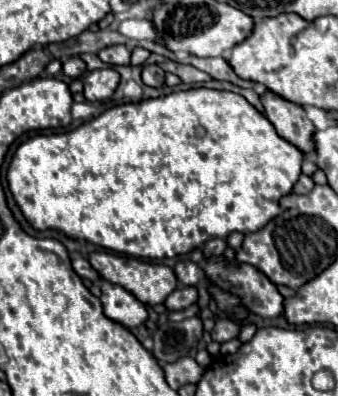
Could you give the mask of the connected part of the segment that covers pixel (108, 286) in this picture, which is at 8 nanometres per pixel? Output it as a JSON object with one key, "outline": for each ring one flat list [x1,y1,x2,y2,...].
{"outline":[[101,280,101,302,105,316,127,328,135,328,147,318,145,306,131,292,107,280]]}

